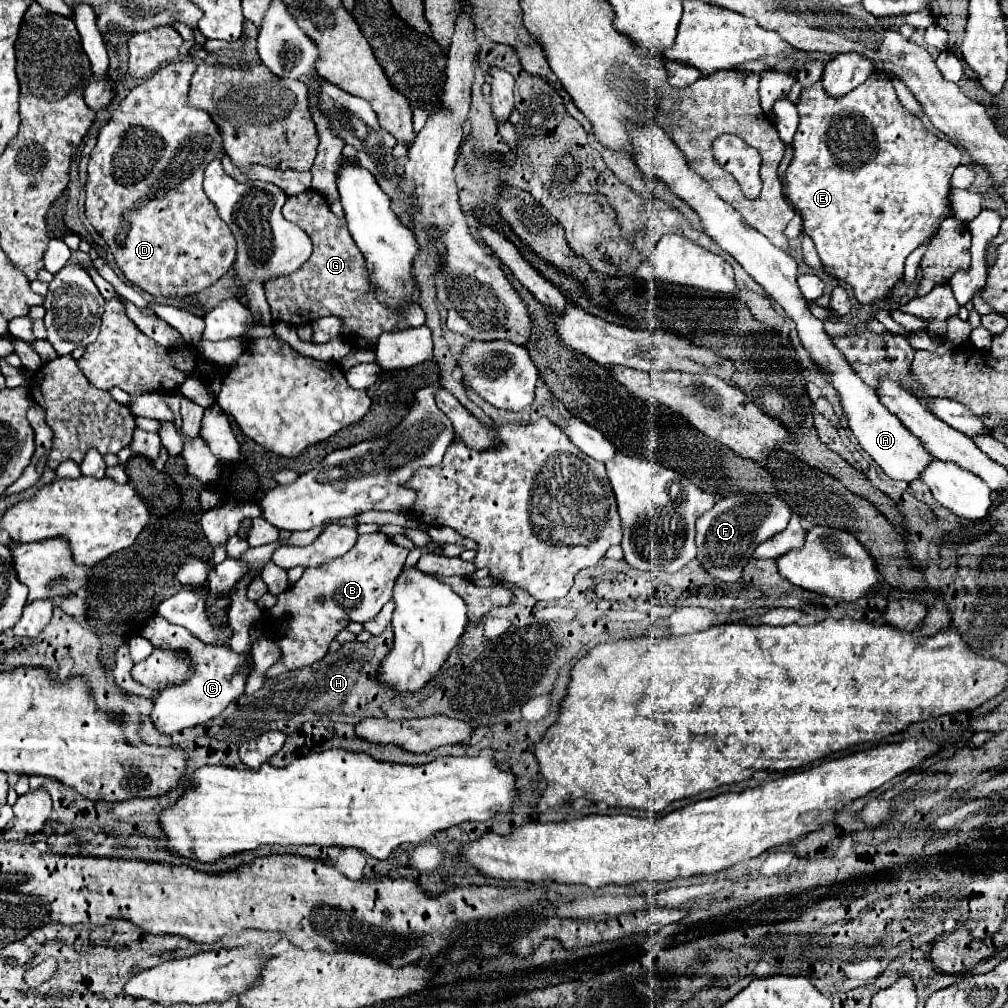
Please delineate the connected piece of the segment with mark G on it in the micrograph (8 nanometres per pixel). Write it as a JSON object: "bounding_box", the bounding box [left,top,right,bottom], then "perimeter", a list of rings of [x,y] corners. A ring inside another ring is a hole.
{"bounding_box":[266,189,424,351],"perimeter":[[[308,189],[304,193],[288,197],[282,215],[306,231],[306,235],[314,245],[314,251],[310,259],[294,275],[280,277],[266,285],[268,293],[266,301],[270,305],[272,319],[286,321],[298,327],[326,315],[338,315],[344,319],[344,331],[342,331],[344,339],[348,339],[350,345],[356,349],[372,349],[372,351],[376,349],[378,337],[384,331],[394,331],[394,329],[400,331],[424,323],[424,311],[414,303],[412,307],[406,309],[408,313],[402,315],[394,315],[382,303],[376,303],[370,281],[366,279],[364,255],[358,251],[352,235],[348,233],[346,221],[338,219],[330,211],[326,199],[318,191]]]}

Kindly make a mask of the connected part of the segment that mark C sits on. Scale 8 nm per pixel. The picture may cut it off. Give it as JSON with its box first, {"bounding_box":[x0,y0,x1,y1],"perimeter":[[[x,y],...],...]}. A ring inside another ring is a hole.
{"bounding_box":[142,615,252,733],"perimeter":[[[160,615],[152,617],[146,623],[146,627],[142,629],[142,635],[148,637],[156,645],[156,648],[188,647],[192,651],[190,653],[192,661],[196,663],[196,669],[188,677],[188,681],[184,681],[182,685],[174,685],[174,687],[168,687],[168,689],[160,691],[160,697],[154,703],[154,709],[150,713],[154,725],[160,731],[172,733],[172,731],[194,727],[194,725],[200,725],[200,723],[204,723],[208,719],[214,719],[228,707],[230,701],[244,695],[246,679],[252,673],[252,655],[250,655],[250,651],[248,653],[234,653],[234,649],[230,645],[206,645],[200,639],[196,639],[194,635],[190,635],[184,627],[172,625]]]}

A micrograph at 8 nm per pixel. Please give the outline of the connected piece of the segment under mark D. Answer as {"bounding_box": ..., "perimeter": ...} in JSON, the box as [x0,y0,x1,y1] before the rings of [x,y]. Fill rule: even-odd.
{"bounding_box":[86,61,236,299],"perimeter":[[[176,61],[170,63],[162,69],[158,69],[148,81],[136,85],[134,89],[128,91],[128,95],[120,101],[120,105],[116,107],[116,111],[112,113],[110,121],[100,129],[98,133],[98,143],[90,153],[90,161],[88,161],[88,181],[86,181],[86,217],[90,221],[90,225],[104,237],[104,241],[108,243],[118,269],[124,273],[124,277],[134,283],[136,287],[140,287],[142,291],[150,293],[152,297],[166,297],[166,299],[188,299],[190,295],[214,285],[234,263],[236,259],[236,239],[230,231],[230,227],[220,219],[218,211],[212,209],[210,199],[204,195],[204,167],[208,167],[208,163],[212,159],[220,159],[224,155],[222,149],[222,137],[218,133],[218,127],[214,125],[214,121],[210,117],[202,117],[204,113],[200,109],[190,109],[186,105],[188,99],[188,85],[190,85],[190,77],[196,71],[196,63],[194,61]]]}

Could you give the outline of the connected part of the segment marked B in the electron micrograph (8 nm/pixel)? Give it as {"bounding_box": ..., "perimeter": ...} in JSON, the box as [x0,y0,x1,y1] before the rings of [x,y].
{"bounding_box":[266,533,408,677],"perimeter":[[[384,533],[360,535],[356,545],[342,557],[324,563],[322,567],[306,569],[296,585],[278,595],[278,603],[268,609],[270,631],[280,639],[282,659],[266,673],[266,677],[278,677],[281,673],[308,667],[320,661],[330,641],[352,621],[366,623],[374,619],[384,603],[392,599],[394,579],[404,567],[408,549],[390,541]]]}

